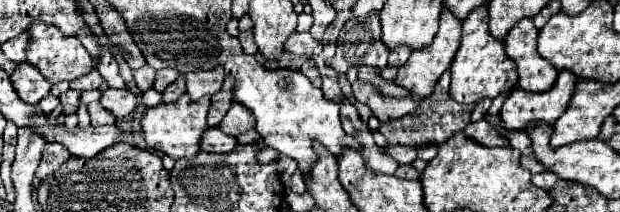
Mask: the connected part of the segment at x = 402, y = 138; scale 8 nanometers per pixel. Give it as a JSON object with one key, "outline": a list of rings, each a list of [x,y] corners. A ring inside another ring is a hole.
{"outline":[[[444,71],[436,83],[432,95],[420,99],[414,113],[404,115],[400,119],[390,119],[390,121],[380,123],[378,131],[386,137],[386,143],[388,145],[410,145],[410,147],[438,145],[438,143],[444,143],[450,135],[464,131],[464,127],[472,121],[470,115],[474,111],[474,105],[464,105],[464,103],[454,101],[450,97],[448,89],[450,89],[450,71]]]}

